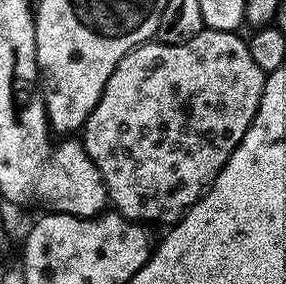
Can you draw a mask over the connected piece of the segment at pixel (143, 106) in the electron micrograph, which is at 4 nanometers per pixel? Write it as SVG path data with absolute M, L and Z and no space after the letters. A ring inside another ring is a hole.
M205 29L182 45L149 41L135 47L110 73L98 105L82 128L82 142L108 190L108 202L138 223L175 225L218 177L258 113L266 73L250 57L247 38L236 31Z

